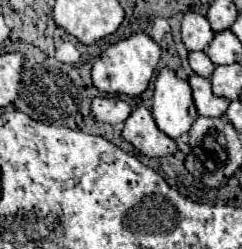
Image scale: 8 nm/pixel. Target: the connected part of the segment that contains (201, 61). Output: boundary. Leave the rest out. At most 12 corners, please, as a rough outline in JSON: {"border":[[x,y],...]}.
{"border":[[204,50],[190,52],[190,68],[208,78],[214,62]]}

